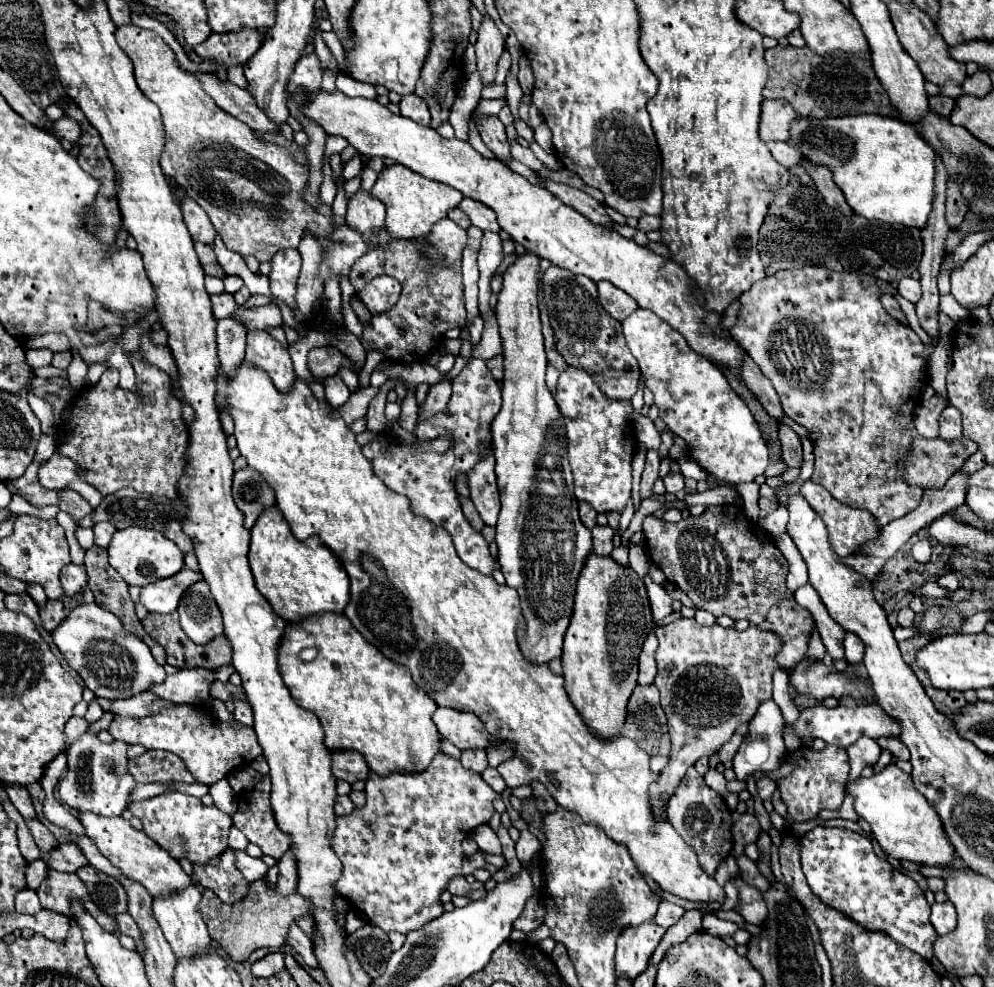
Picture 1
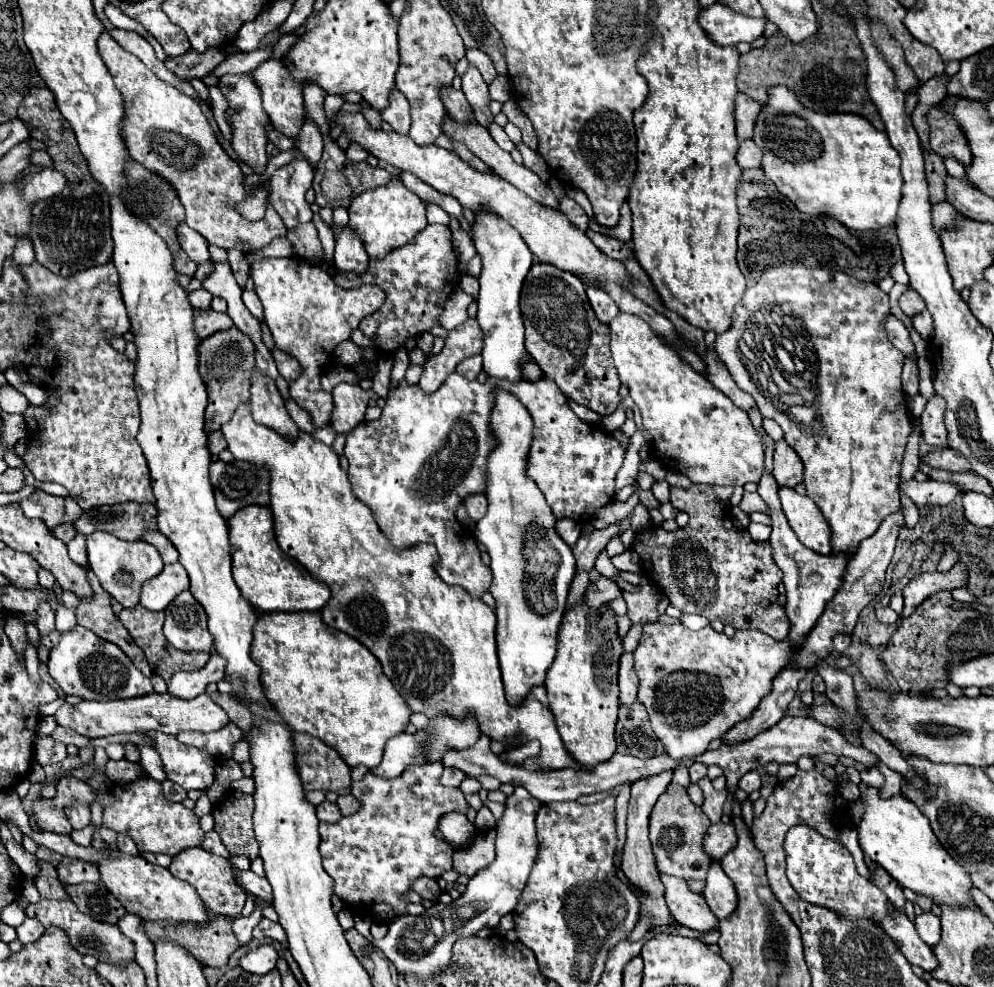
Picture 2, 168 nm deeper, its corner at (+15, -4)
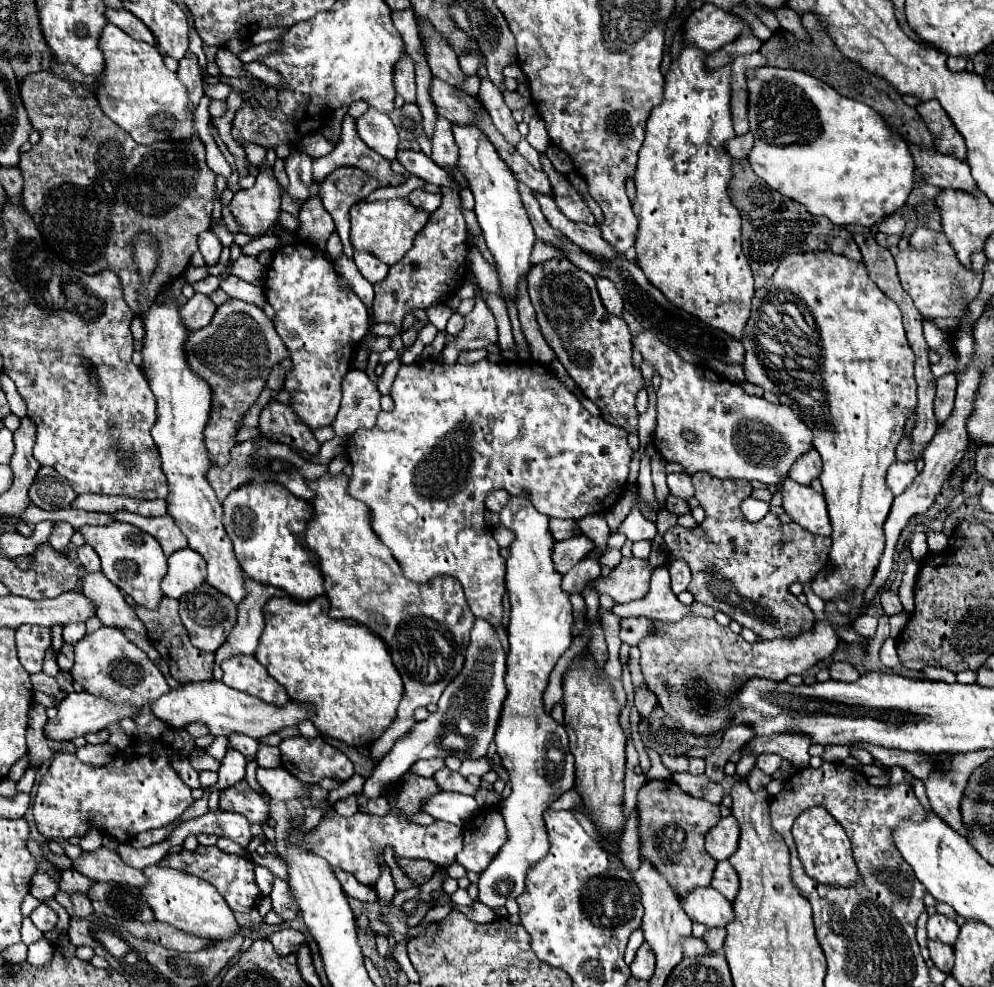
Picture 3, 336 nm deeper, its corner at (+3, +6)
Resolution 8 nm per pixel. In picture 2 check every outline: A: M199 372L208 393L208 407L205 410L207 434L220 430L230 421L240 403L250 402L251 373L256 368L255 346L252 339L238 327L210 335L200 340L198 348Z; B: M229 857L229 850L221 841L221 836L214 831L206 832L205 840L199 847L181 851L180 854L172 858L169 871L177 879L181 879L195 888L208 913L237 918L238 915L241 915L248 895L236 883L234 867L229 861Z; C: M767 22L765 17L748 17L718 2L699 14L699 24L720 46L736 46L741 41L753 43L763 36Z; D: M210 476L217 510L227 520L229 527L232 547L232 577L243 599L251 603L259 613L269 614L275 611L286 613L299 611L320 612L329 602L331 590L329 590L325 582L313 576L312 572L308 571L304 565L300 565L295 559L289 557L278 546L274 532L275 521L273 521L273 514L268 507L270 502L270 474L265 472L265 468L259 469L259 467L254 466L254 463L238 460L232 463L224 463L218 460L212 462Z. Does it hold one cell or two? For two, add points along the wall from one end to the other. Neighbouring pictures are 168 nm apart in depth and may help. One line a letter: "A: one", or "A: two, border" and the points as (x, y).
A: one
B: two, border (199, 846), (214, 853), (228, 858)
C: one
D: two, border (267, 506), (243, 506), (227, 520)

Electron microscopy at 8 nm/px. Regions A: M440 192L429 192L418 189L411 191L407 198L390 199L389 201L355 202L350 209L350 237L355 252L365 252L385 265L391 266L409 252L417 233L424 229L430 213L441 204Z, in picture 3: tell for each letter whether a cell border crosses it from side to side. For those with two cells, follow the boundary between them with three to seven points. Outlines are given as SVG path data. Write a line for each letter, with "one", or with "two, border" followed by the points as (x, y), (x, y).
A: two, border (406, 198), (414, 207), (429, 213)

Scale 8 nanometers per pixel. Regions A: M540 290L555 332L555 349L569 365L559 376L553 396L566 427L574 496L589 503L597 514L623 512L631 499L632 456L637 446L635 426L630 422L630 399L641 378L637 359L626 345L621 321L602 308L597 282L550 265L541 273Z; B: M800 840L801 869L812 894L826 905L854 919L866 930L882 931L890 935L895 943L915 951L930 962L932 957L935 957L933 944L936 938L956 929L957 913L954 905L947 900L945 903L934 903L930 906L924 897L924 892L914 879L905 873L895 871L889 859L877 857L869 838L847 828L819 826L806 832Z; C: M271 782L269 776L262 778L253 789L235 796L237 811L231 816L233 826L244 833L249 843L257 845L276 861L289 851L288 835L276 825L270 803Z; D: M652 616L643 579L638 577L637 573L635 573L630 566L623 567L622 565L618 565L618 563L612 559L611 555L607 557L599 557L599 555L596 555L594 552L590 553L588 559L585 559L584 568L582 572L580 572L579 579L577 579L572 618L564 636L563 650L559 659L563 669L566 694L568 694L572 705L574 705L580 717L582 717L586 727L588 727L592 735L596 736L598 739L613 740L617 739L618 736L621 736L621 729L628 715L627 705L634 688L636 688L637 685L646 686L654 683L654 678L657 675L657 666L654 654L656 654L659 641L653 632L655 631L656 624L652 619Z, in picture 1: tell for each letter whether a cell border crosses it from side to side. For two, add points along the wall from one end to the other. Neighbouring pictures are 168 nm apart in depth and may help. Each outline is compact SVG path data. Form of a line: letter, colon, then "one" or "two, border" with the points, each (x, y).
A: two, border (569, 367), (578, 367), (585, 370), (597, 387), (608, 398), (629, 400)
B: two, border (931, 906), (928, 918), (938, 935)
C: one
D: two, border (652, 632), (645, 637), (640, 648), (637, 684)

